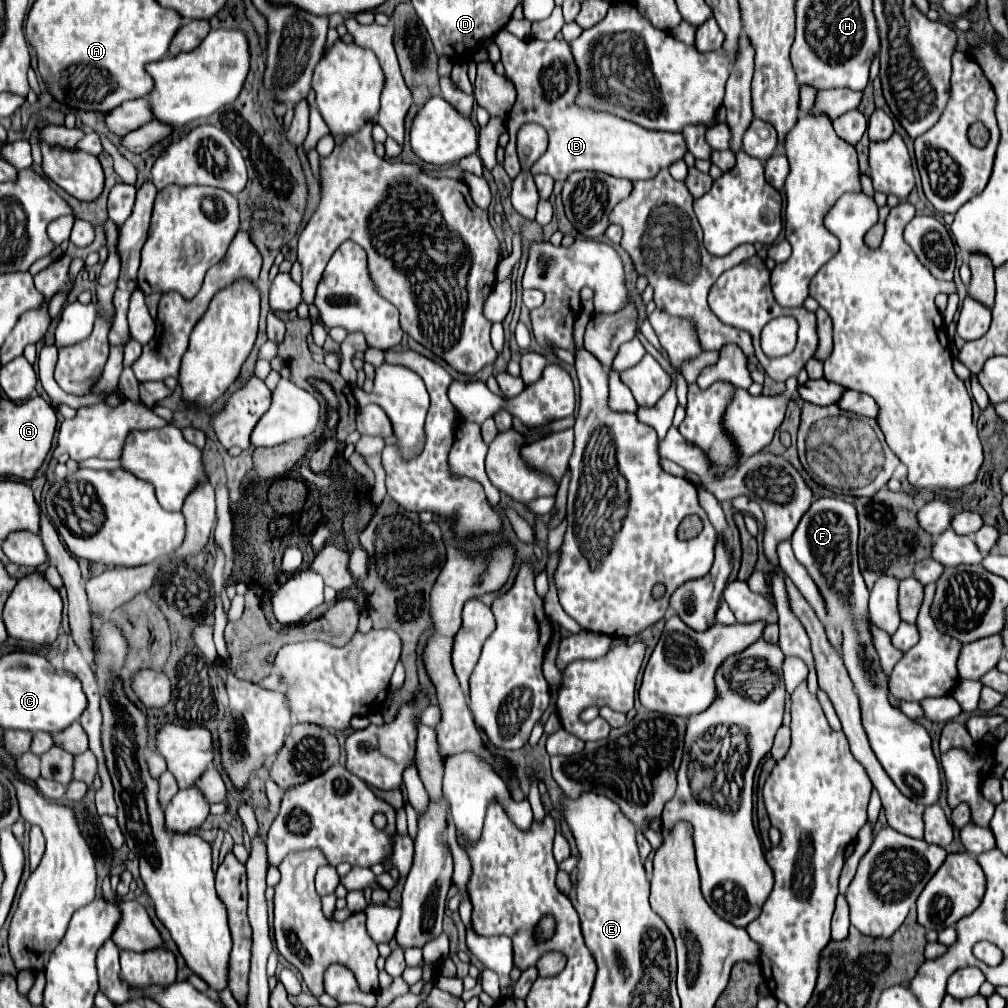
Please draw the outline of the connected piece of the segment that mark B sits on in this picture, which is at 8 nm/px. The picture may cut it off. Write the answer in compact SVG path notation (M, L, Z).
M507 30L497 32L493 40L501 48L501 62L505 68L505 76L517 88L517 100L507 120L507 132L511 138L509 144L505 146L505 162L503 162L503 168L511 178L515 178L521 170L515 150L515 134L527 122L541 124L549 134L547 152L531 166L533 176L549 174L555 180L565 180L571 172L593 170L637 182L653 178L661 168L669 168L675 160L681 160L685 156L687 146L681 134L647 130L633 122L613 118L613 114L601 114L577 106L575 102L579 94L577 64L573 62L571 48L565 40L549 40L549 42L535 38L521 40L509 34Z

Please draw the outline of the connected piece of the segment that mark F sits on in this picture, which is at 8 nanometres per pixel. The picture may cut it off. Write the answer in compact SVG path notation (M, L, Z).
M817 498L811 508L803 514L797 530L791 536L795 558L807 568L809 576L817 584L829 620L843 634L841 658L853 680L853 686L861 704L861 724L867 732L869 744L893 784L909 800L931 806L937 802L941 792L941 766L931 750L931 738L927 730L907 718L899 708L889 702L887 674L881 670L877 652L873 650L869 634L869 590L863 582L857 564L857 512L855 506L839 498Z

